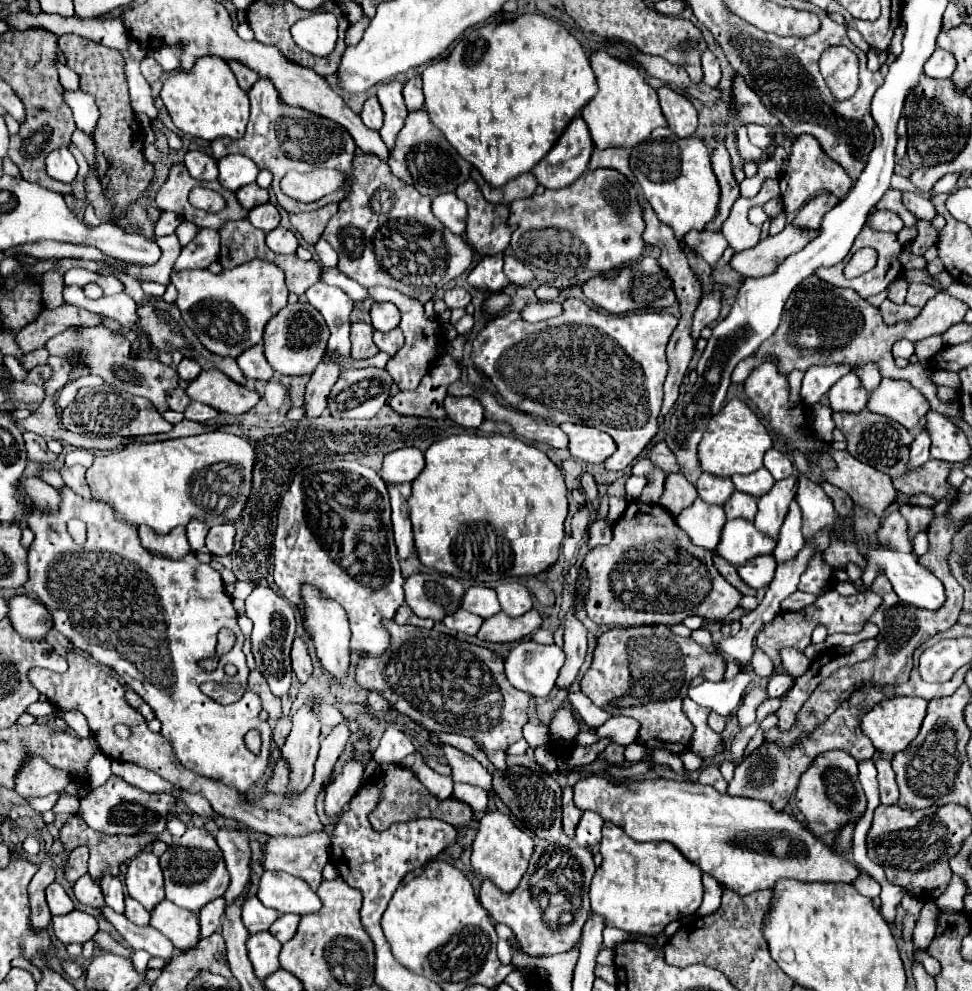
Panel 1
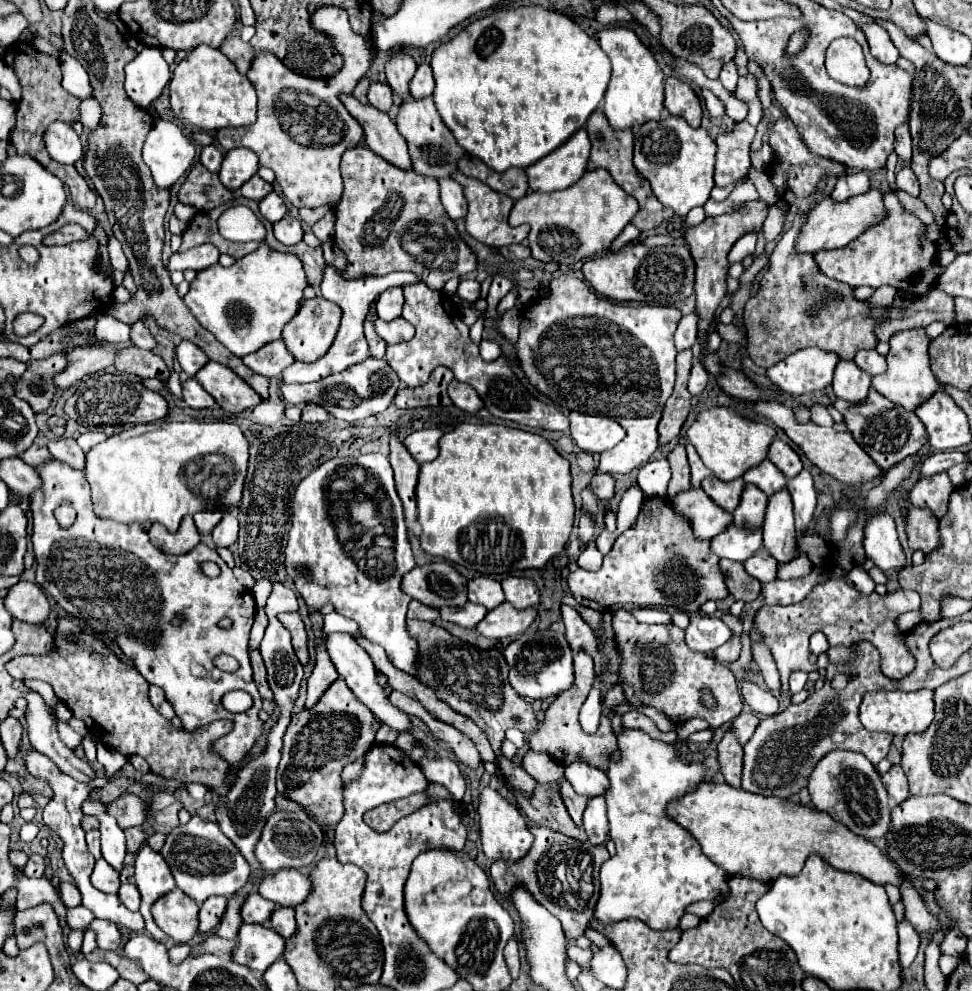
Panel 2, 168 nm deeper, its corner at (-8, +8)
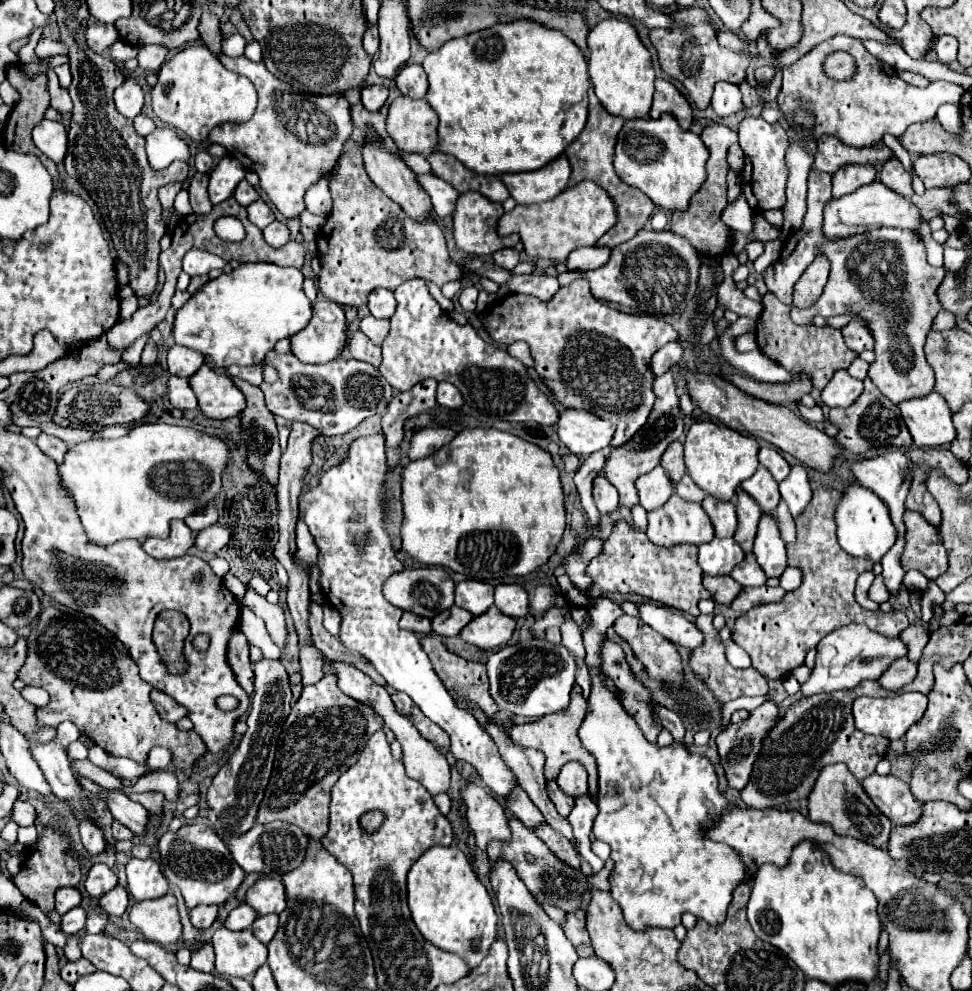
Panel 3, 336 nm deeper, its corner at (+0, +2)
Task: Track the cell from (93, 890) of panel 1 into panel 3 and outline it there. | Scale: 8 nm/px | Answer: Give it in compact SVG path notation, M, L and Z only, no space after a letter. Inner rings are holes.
M96 863L90 873L88 873L88 879L86 879L86 893L94 899L98 899L100 895L108 893L110 889L114 889L118 885L118 877L116 873L104 865L104 863Z

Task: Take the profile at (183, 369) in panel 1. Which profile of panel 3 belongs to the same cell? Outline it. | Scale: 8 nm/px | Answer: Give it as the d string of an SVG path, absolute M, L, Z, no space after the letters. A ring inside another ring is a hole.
M174 345L168 351L168 371L178 377L192 377L204 365L204 355L196 353L188 347Z

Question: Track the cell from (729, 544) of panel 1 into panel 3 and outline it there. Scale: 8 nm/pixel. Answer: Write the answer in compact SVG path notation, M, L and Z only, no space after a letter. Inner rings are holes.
M712 539L710 543L700 545L698 565L706 575L728 575L734 565L744 559L744 551L736 545L734 539Z

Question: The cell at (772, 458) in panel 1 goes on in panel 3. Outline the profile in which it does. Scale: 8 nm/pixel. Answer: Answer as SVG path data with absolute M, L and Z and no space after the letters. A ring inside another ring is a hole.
M764 445L764 447L760 449L760 453L758 453L758 459L760 459L760 465L766 467L778 483L788 477L790 465L786 463L786 459L784 459L774 447L766 447L766 445Z

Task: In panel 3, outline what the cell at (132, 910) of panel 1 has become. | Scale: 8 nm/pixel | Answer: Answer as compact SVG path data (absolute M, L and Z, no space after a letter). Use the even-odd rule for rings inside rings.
M118 885L118 887L114 887L112 891L104 893L104 897L98 899L98 905L100 905L100 909L104 909L110 917L120 917L120 915L126 911L126 907L128 907L128 893L126 893L124 887Z

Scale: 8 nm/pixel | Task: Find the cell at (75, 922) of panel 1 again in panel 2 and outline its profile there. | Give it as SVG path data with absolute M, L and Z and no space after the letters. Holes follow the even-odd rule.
M78 905L74 909L68 909L68 913L66 913L66 923L68 923L70 929L86 931L86 927L88 927L88 923L92 923L92 919L94 919L92 911L88 911L82 905Z

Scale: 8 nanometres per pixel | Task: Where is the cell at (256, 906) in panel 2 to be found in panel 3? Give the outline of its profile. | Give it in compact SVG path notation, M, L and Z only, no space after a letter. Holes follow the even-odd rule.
M240 903L236 909L230 911L230 915L224 921L224 927L232 931L244 931L252 925L254 919L256 919L256 913L246 903Z

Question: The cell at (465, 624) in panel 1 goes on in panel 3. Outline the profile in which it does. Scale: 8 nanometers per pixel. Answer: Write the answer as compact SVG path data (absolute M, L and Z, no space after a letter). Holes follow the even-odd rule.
M454 605L452 609L446 609L444 613L438 613L432 619L432 631L444 637L456 637L462 631L462 627L470 623L470 619L472 619L472 613Z

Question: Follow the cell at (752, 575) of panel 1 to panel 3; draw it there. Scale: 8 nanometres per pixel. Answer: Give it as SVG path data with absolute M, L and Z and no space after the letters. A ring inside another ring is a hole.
M752 553L746 555L744 561L732 569L730 575L742 587L758 587L758 585L764 585L766 583L766 575L760 569L760 565L758 565L758 561L756 561L756 557Z

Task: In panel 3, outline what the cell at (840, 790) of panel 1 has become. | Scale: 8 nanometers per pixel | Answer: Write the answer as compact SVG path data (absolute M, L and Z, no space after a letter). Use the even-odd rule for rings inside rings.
M828 765L820 771L820 777L816 779L816 785L808 797L808 811L814 823L828 823L836 835L868 841L876 847L882 847L890 839L892 823L868 799L860 781L856 781L846 765Z

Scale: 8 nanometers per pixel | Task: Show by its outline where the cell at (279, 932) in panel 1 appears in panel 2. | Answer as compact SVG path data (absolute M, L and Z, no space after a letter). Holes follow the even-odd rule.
M276 907L276 911L270 917L270 927L278 931L284 939L292 937L296 931L296 919L292 907Z

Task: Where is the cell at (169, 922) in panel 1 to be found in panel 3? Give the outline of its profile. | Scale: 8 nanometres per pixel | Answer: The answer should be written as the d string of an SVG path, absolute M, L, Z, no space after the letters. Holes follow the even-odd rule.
M166 893L164 897L134 903L128 919L142 931L148 941L160 945L172 945L180 939L182 923L176 909L176 897Z

